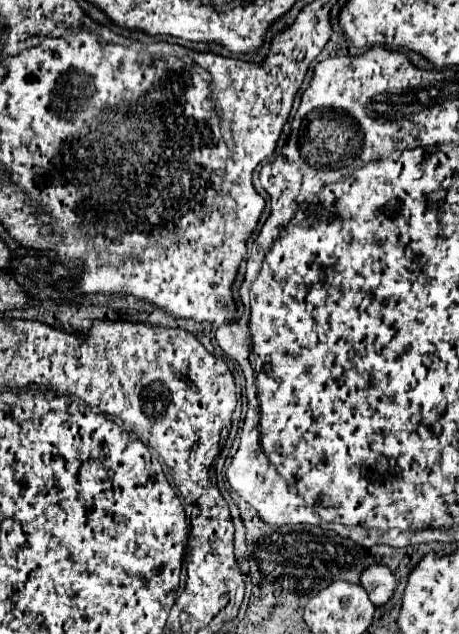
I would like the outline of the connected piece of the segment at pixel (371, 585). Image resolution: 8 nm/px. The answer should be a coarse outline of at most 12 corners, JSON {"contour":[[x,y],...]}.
{"contour":[[371,563],[361,585],[373,605],[385,605],[395,577],[385,565]]}

